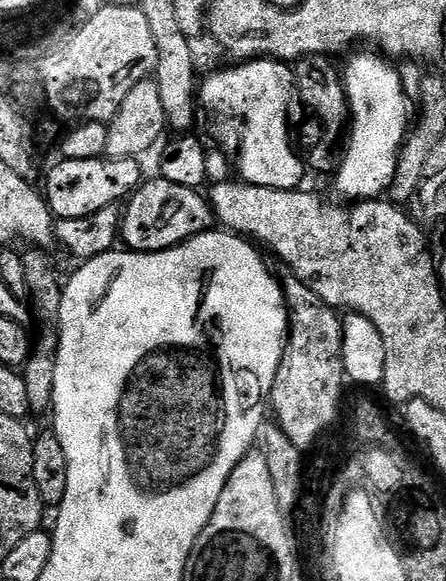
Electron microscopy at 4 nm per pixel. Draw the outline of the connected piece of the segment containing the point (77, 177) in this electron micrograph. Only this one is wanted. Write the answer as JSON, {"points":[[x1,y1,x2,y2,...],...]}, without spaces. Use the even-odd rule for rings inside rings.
{"points":[[61,158,59,162,60,164,49,173,44,187,42,186,43,194,48,200,48,208,56,219,90,217,90,213,98,213,98,209,123,204,142,182,139,158]]}

